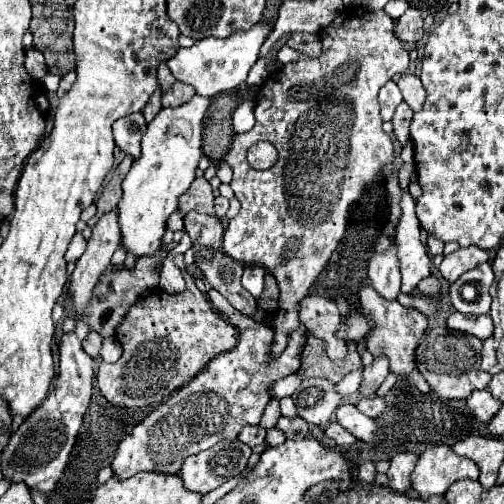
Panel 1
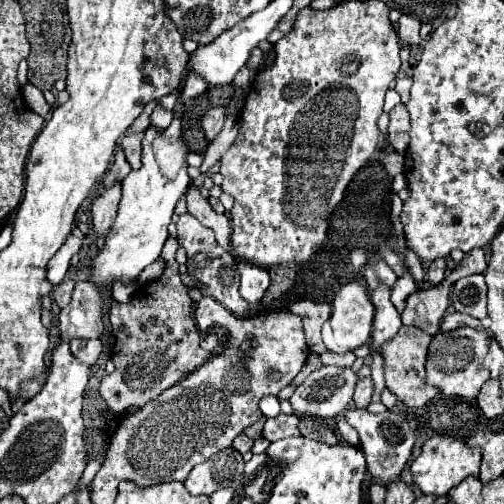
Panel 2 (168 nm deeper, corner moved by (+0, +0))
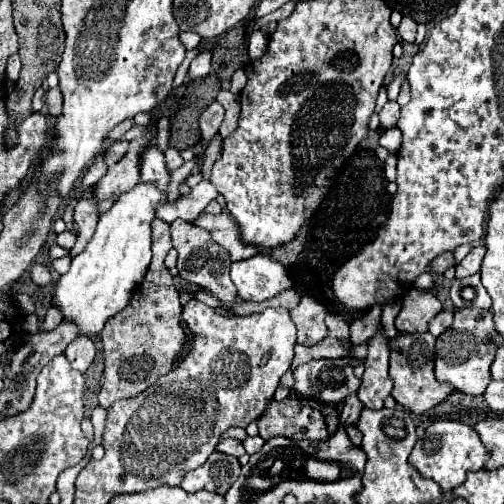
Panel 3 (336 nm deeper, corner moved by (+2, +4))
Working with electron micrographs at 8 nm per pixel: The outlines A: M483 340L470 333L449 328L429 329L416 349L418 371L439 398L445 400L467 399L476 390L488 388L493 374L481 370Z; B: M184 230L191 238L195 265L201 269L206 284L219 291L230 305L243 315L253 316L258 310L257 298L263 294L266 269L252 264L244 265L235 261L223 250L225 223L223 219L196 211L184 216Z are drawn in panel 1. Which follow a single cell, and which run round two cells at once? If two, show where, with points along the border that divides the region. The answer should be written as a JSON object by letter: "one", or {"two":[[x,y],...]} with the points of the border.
{"A":"one","B":{"two":[[245,265],[241,273],[241,283],[256,299]]}}

